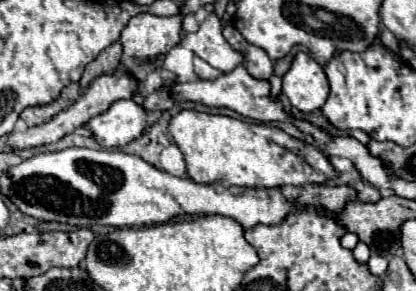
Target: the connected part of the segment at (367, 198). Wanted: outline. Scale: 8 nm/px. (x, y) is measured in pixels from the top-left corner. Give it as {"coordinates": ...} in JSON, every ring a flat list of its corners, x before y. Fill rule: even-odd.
{"coordinates":[[356,180,356,182,352,182,352,186,358,190,358,200,360,202,374,204,374,202,378,202,382,198,380,192,374,186,370,186,368,182,364,182,364,180]]}

